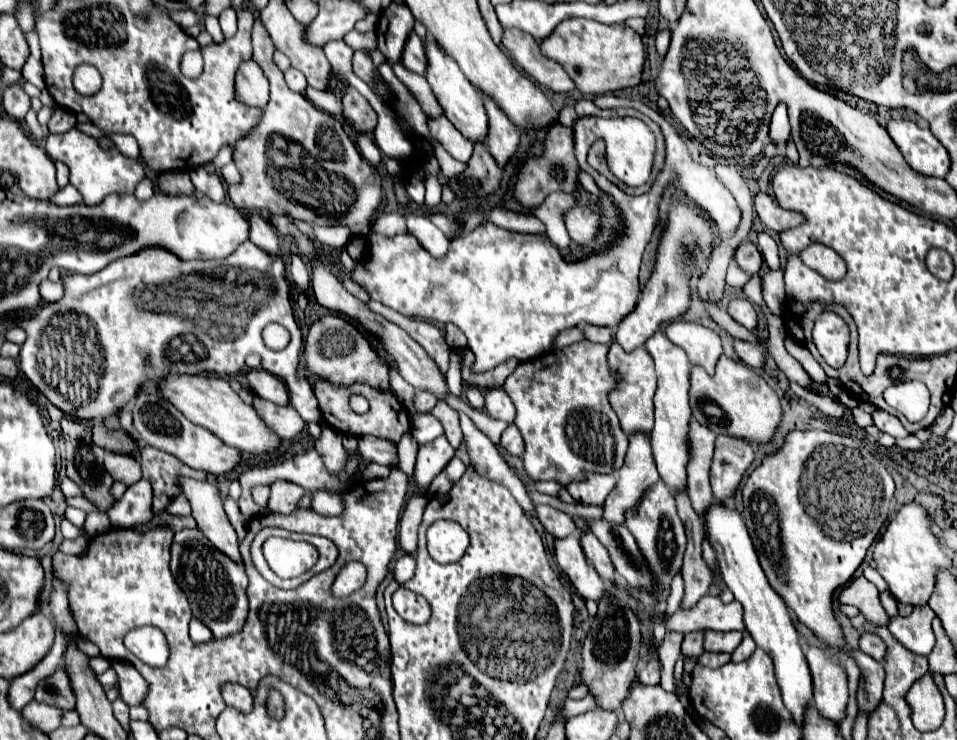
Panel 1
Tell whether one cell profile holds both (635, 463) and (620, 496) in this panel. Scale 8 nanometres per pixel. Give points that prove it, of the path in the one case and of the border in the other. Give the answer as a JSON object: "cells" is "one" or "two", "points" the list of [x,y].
{"cells":"one","points":[[628,480]]}

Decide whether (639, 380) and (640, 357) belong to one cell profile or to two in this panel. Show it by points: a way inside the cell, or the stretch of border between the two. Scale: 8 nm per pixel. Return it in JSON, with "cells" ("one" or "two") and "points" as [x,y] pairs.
{"cells":"one","points":[[639,369]]}

